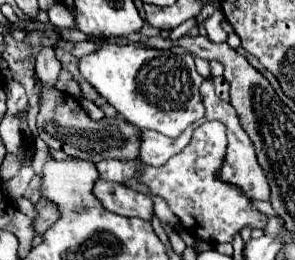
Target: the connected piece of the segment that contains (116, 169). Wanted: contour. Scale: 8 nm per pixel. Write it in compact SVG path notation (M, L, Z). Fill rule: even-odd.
M212 120L198 126L194 130L190 144L160 168L144 166L140 160L132 162L104 160L96 164L96 168L102 180L114 180L122 184L128 178L138 178L140 182L148 184L152 194L158 194L164 200L168 200L170 210L180 218L190 236L196 236L210 244L220 244L220 242L230 242L232 236L240 232L240 228L246 224L252 228L266 226L266 216L250 206L250 198L246 194L240 194L232 184L226 184L221 178L214 176L214 172L220 170L222 166L224 150L226 150L226 124ZM140 168L144 168L142 176L138 176Z

